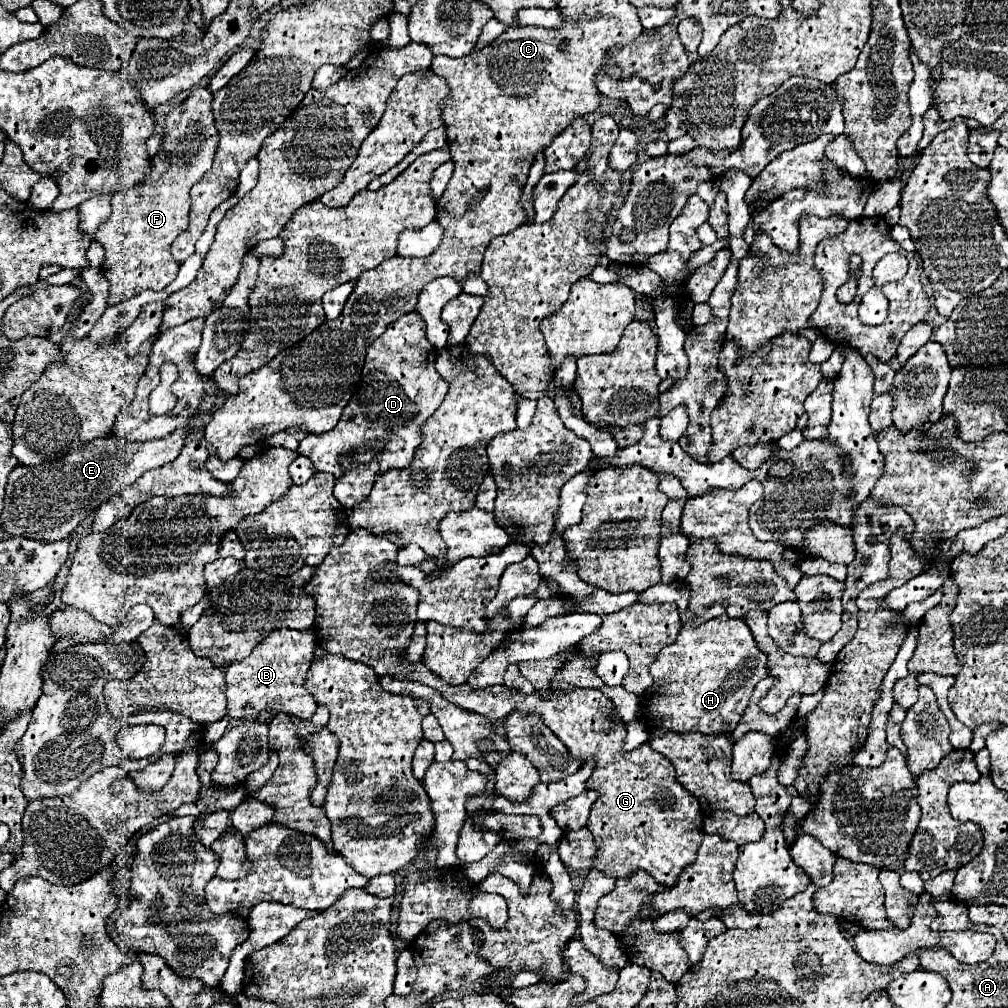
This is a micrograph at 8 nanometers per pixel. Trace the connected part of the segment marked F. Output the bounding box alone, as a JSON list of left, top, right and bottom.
[94,86,218,306]

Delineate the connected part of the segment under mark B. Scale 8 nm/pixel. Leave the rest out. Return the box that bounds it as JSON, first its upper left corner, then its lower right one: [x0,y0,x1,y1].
[226,628,316,720]

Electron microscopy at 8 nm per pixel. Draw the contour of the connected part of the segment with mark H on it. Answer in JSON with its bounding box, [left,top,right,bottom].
[638,614,768,736]

